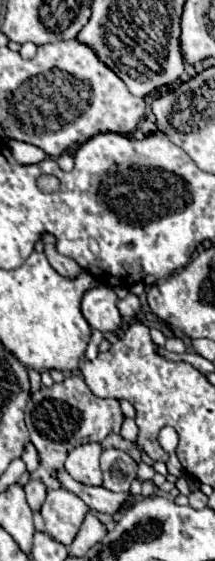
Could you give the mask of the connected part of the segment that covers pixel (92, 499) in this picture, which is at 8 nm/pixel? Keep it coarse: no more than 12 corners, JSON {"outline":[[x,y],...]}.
{"outline":[[64,469],[58,479],[92,511],[116,515],[132,493],[78,483]]}

